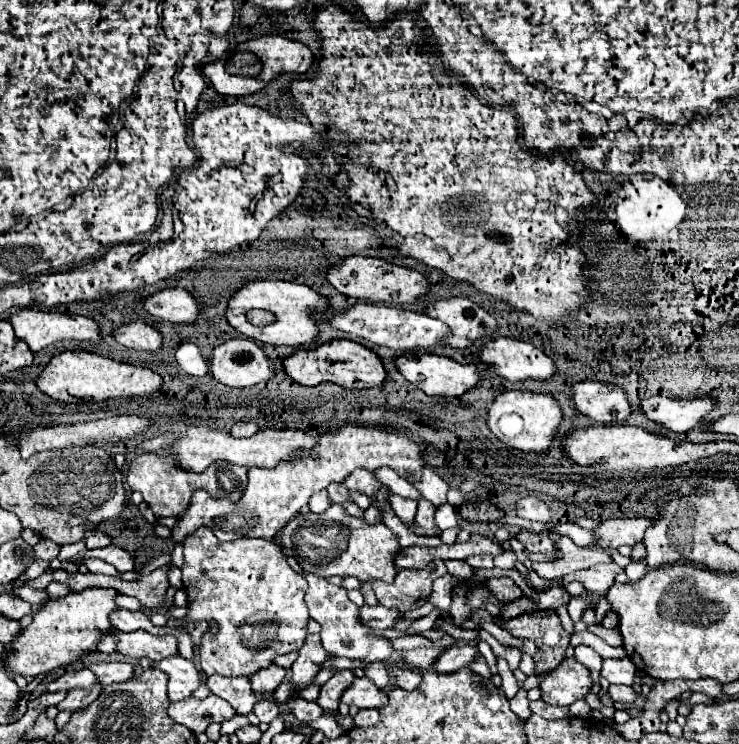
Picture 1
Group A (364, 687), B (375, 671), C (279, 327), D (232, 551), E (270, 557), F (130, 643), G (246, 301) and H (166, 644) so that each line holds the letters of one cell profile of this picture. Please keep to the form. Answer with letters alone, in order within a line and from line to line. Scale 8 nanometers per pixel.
A
B
C G
D E
F H

